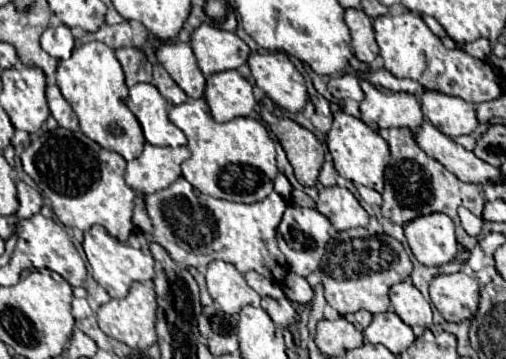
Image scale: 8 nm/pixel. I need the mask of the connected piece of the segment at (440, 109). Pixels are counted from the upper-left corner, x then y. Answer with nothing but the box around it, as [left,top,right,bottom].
[420,90,478,136]

